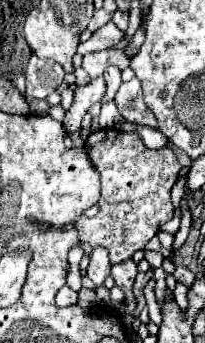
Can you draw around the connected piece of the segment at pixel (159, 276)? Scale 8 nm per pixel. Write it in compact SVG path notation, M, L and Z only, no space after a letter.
M162 267L154 268L153 269L153 277L156 282L158 282L158 301L159 309L161 310L161 313L163 311L163 301L166 291L166 274Z

